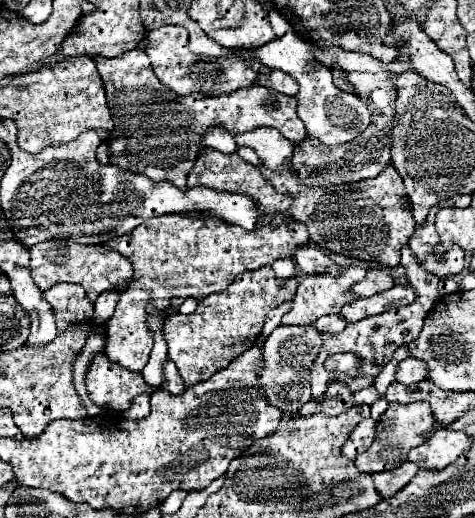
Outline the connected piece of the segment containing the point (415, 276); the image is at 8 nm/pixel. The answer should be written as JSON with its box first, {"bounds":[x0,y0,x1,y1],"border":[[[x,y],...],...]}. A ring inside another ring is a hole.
{"bounds":[311,246,439,400],"border":[[[403,246],[401,250],[401,264],[405,268],[405,274],[407,274],[407,280],[412,287],[415,287],[417,292],[417,298],[413,304],[409,304],[407,308],[399,308],[399,310],[387,310],[379,316],[369,316],[367,320],[359,320],[359,322],[349,323],[347,327],[337,334],[323,334],[323,336],[343,336],[343,338],[326,338],[324,341],[325,348],[321,348],[321,353],[317,356],[315,364],[311,369],[311,378],[313,380],[313,400],[321,400],[323,394],[327,392],[327,384],[329,384],[329,374],[325,372],[323,368],[323,362],[328,357],[342,352],[353,352],[356,356],[359,356],[360,371],[359,376],[356,378],[349,378],[348,376],[339,375],[339,380],[345,380],[351,393],[360,391],[361,389],[374,384],[375,378],[382,371],[383,367],[389,360],[391,360],[391,354],[395,348],[399,348],[401,344],[409,344],[411,340],[415,340],[423,328],[423,318],[427,316],[427,312],[431,310],[431,306],[435,304],[435,300],[439,300],[439,292],[437,292],[437,284],[439,284],[439,278],[435,274],[429,274],[425,272],[413,252],[409,250],[409,246]]]}

